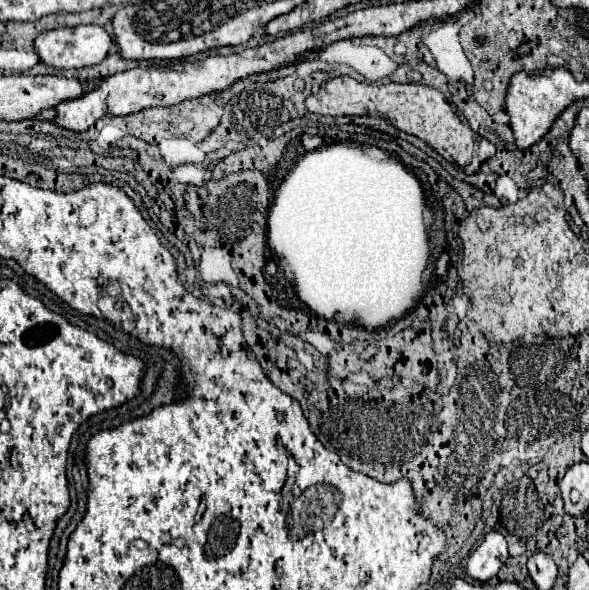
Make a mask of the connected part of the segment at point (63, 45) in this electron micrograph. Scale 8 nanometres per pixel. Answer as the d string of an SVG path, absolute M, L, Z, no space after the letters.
M72 26L72 28L54 28L54 30L44 30L36 34L34 38L34 50L40 58L42 64L52 66L52 68L84 68L84 66L94 66L104 60L108 54L112 42L112 34L108 34L102 26Z

